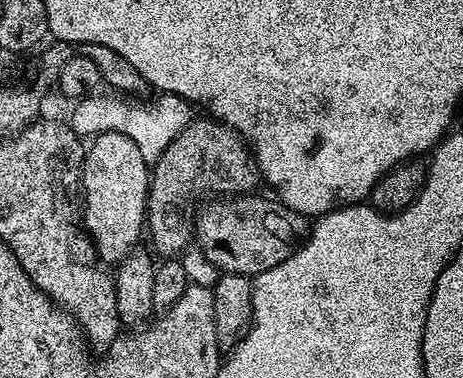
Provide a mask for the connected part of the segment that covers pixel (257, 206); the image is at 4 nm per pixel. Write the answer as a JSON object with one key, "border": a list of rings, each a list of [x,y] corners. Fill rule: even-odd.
{"border":[[[234,194],[229,198],[214,198],[211,204],[203,203],[197,209],[192,221],[196,244],[202,247],[206,260],[215,264],[222,274],[231,276],[259,276],[264,270],[272,270],[272,266],[280,266],[290,257],[296,245],[307,235],[308,220],[301,212],[294,212],[286,204],[277,198],[269,200],[266,196],[259,194]]]}

